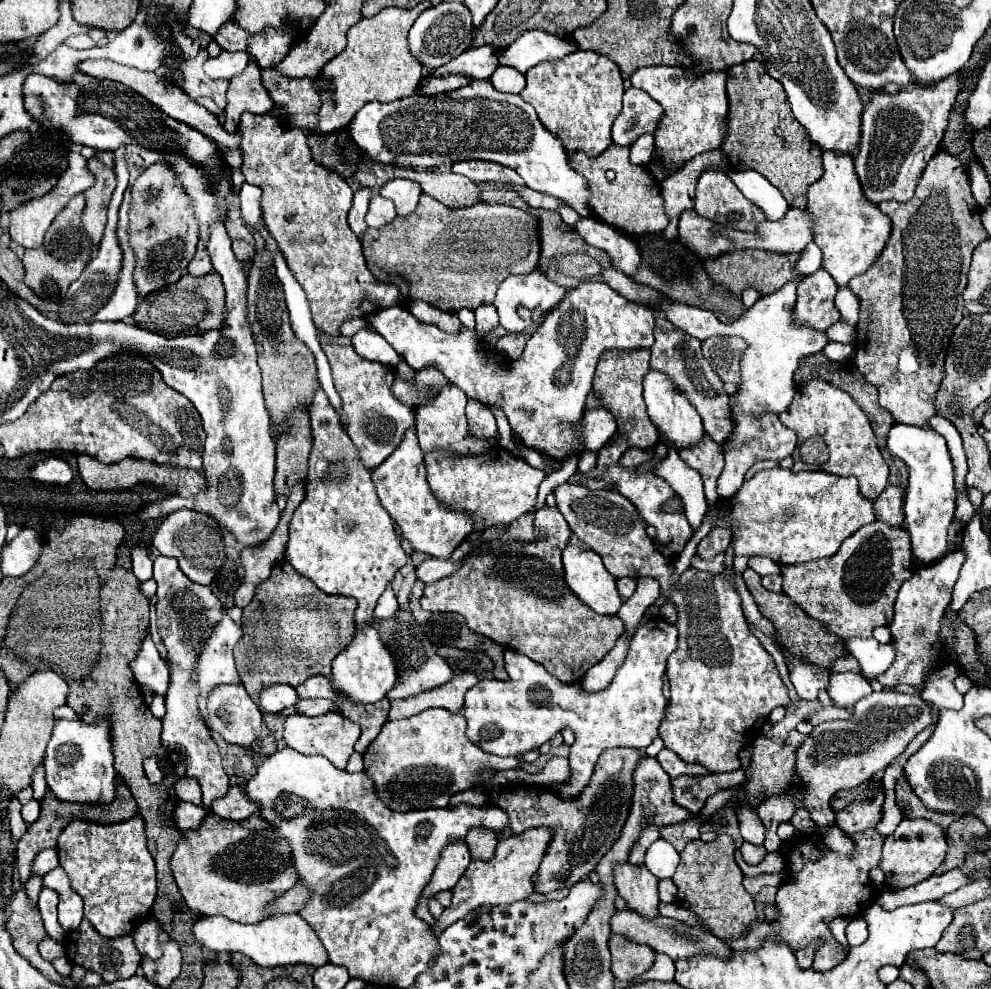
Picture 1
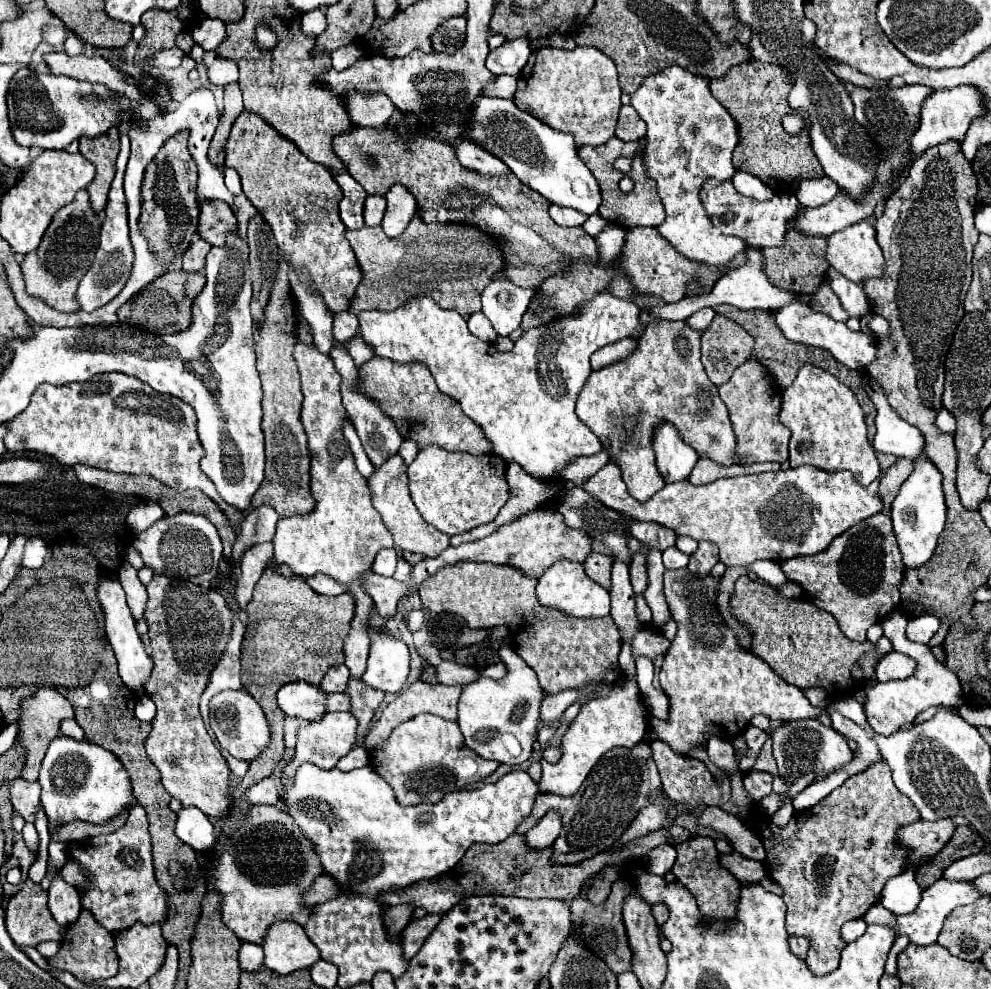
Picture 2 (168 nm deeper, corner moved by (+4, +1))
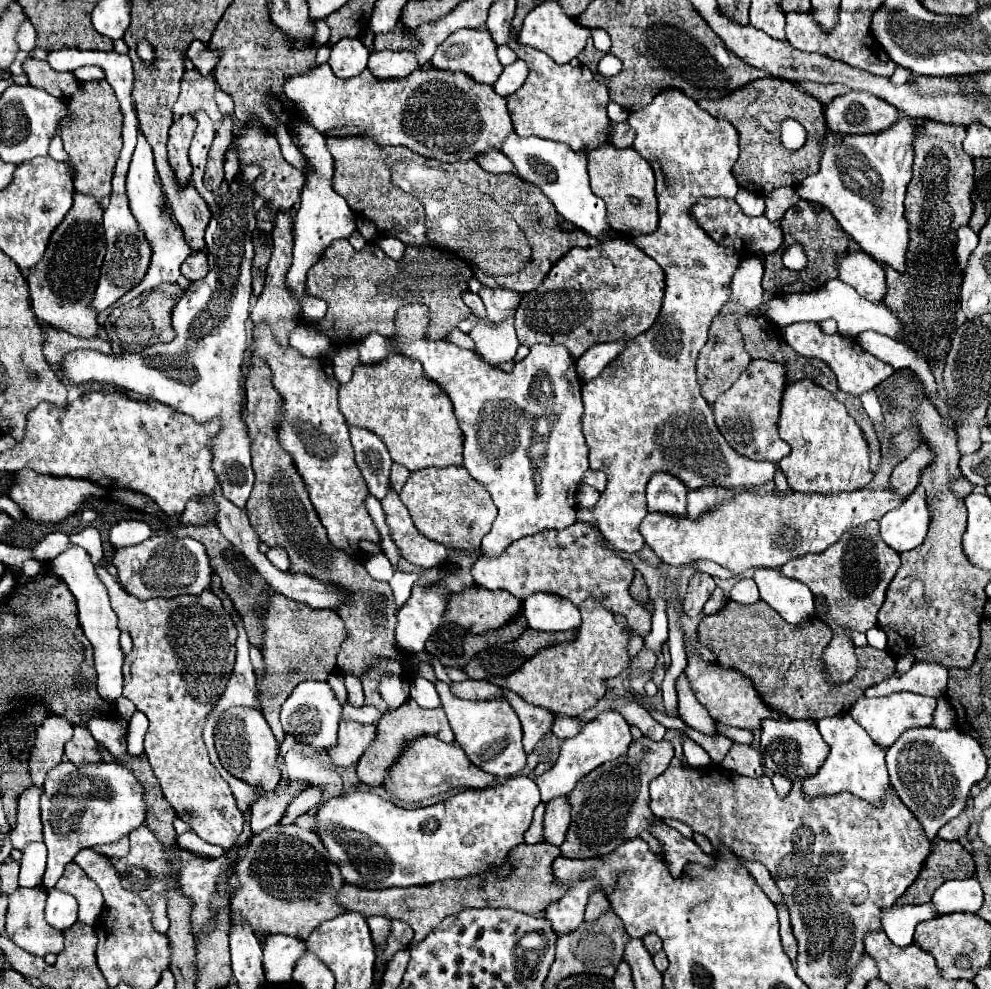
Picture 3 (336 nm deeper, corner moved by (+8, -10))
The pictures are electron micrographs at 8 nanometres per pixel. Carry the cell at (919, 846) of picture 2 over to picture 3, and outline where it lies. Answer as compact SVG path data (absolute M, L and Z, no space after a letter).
M963 812L963 814L959 814L957 818L953 818L953 820L949 820L941 830L939 830L939 838L943 838L943 840L959 840L959 838L963 838L967 832L969 832L969 816L967 816L967 812Z

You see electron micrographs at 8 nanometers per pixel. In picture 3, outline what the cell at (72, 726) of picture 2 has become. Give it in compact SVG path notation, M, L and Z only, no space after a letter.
M75 726L73 738L65 746L65 758L75 764L87 764L87 762L101 762L101 756L97 752L97 742L89 734L87 728Z

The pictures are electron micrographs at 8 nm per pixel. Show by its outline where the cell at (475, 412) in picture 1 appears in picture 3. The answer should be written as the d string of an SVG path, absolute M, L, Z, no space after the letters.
M395 354L387 358L387 362L381 362L379 366L359 364L353 370L351 380L347 384L341 384L339 388L339 408L349 424L375 432L389 448L393 462L407 466L411 472L419 468L429 468L429 466L443 468L451 464L459 464L459 466L463 464L463 432L457 426L457 418L451 410L453 406L449 398L439 390L439 386L427 380L419 362L411 358L403 358Z

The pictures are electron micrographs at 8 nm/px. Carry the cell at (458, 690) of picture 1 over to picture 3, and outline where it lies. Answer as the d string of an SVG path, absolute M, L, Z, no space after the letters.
M407 700L403 706L399 706L397 710L393 712L385 712L383 718L379 720L377 724L377 734L375 734L375 742L371 744L371 748L367 748L363 752L363 756L359 758L359 764L357 764L357 776L361 782L365 782L367 786L381 786L383 784L383 776L387 772L387 768L395 762L395 758L399 756L401 748L421 736L421 734L433 734L445 742L453 742L453 734L451 734L451 728L449 728L449 722L447 722L447 716L443 714L441 708L435 708L435 710L427 710L427 708L421 708L415 700Z

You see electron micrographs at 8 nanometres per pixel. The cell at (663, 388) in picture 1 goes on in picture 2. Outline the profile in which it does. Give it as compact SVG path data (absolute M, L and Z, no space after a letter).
M671 423L659 425L655 429L653 449L657 457L657 471L661 473L665 483L687 481L699 459L695 455L695 449L687 447L687 443L679 439L679 433L675 433L675 427Z

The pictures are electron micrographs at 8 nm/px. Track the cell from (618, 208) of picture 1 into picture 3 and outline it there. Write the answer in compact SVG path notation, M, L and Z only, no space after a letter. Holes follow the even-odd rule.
M603 144L595 150L591 150L587 154L587 168L589 168L589 176L591 176L591 190L593 194L597 194L599 198L605 200L607 204L607 224L621 236L625 238L635 238L641 234L651 234L657 224L659 224L659 216L657 216L657 198L655 198L655 178L653 178L653 170L649 166L647 160L639 158L639 154L635 154L633 148L625 148L619 150L611 144ZM635 196L639 200L639 204L633 204L629 198Z

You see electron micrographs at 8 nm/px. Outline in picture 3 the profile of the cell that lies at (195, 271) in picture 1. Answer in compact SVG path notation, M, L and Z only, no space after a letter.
M193 252L181 266L181 274L191 282L205 278L207 272L209 272L209 268L207 268L205 252Z

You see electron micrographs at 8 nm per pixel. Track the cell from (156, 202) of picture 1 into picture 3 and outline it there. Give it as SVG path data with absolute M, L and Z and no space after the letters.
M183 116L181 122L175 122L169 128L169 140L167 140L167 152L169 152L169 166L173 168L175 180L179 186L187 186L193 174L193 168L187 158L187 150L193 138L197 122L191 116Z

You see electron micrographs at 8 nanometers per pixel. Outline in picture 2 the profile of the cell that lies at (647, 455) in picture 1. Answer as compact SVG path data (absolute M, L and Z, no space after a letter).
M609 463L600 469L593 479L582 486L593 497L598 498L605 506L616 511L623 511L639 521L653 521L667 529L673 529L677 535L691 537L695 541L713 541L719 547L719 557L727 567L747 567L757 559L785 561L797 555L815 555L829 547L829 543L845 533L855 523L879 513L883 503L873 489L863 487L855 481L849 471L827 473L815 467L797 467L777 473L759 473L733 479L717 479L709 485L695 487L691 483L671 483L665 485L655 497L647 503L639 503L627 495L621 471L615 463Z

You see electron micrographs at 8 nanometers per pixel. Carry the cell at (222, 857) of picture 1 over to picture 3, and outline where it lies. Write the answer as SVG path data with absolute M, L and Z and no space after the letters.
M275 824L263 830L263 834L255 834L235 870L239 878L239 888L231 898L233 922L235 926L239 926L239 922L249 922L253 932L263 934L263 938L269 938L273 934L287 934L305 940L323 920L331 920L343 914L343 908L335 902L335 892L343 886L343 876L339 874L339 868L331 862L327 850L313 830L305 830L297 824Z

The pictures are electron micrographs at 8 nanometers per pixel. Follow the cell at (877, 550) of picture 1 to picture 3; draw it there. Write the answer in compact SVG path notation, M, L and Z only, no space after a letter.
M871 520L865 526L853 528L843 534L843 540L829 546L821 554L805 554L787 562L781 568L781 574L795 578L809 586L809 590L823 600L825 614L821 616L833 630L833 638L823 652L823 662L827 664L827 678L833 682L847 682L855 676L857 658L855 646L849 636L849 630L867 632L877 626L877 614L885 602L885 592L895 572L899 570L899 554L889 548L879 536L879 522Z

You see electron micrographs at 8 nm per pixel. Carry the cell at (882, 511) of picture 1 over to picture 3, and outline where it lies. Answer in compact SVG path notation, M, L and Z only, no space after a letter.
M919 446L913 450L903 462L895 466L891 472L891 490L899 494L901 498L907 498L919 484L919 474L921 470L933 460L931 450L927 446Z

